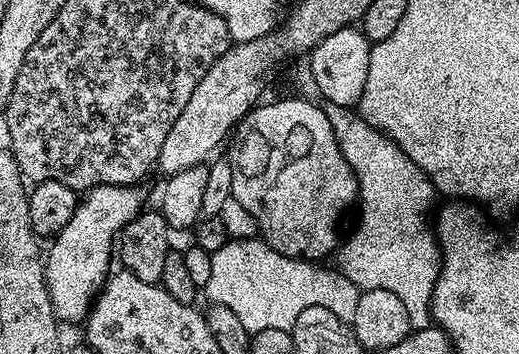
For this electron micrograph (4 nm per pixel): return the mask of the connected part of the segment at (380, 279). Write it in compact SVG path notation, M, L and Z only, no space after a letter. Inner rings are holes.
M331 107L326 110L327 117L335 132L343 158L355 172L355 180L359 183L357 194L357 210L359 209L359 229L355 229L347 237L347 242L337 249L339 272L349 278L360 291L380 289L393 291L401 303L405 303L405 311L409 311L409 323L412 330L430 329L433 325L431 316L431 296L439 278L441 254L434 232L429 231L427 208L437 198L437 190L431 180L419 170L417 163L405 151L399 148L382 129L376 127L366 117L347 107Z

